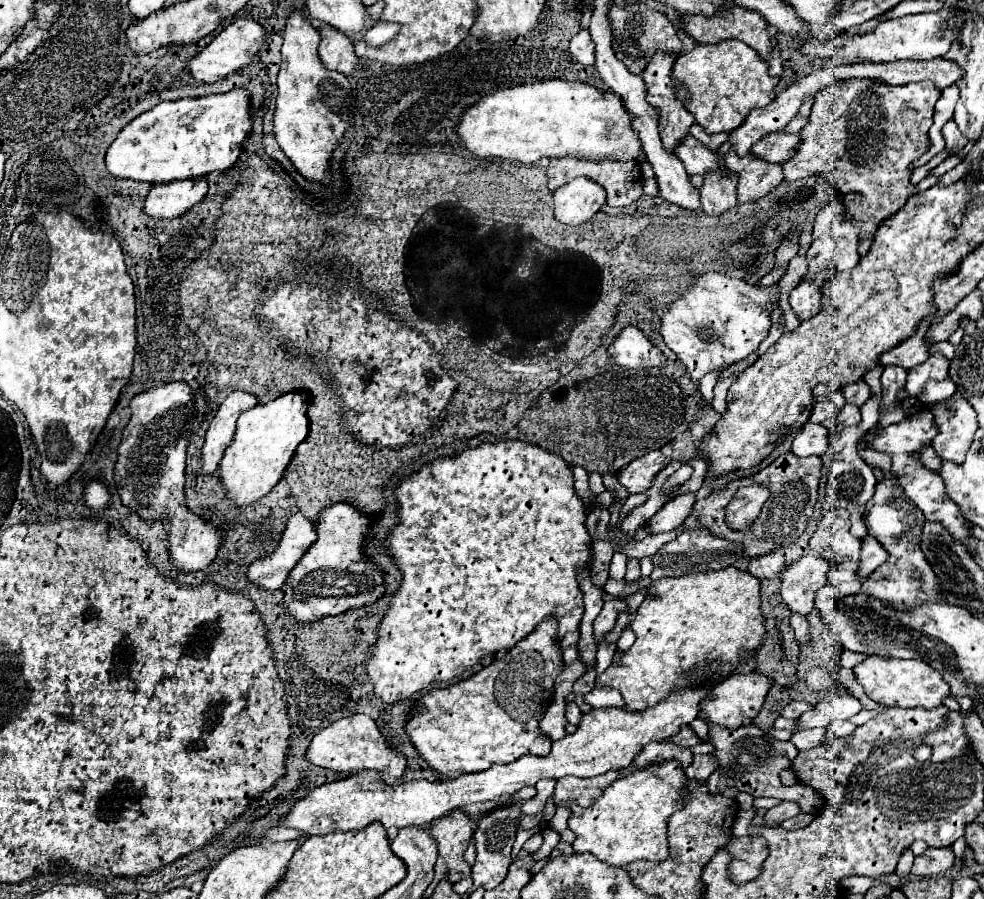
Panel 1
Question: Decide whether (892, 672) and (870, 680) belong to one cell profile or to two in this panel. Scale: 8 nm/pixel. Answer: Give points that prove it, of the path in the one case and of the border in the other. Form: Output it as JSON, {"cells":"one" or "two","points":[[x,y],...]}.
{"cells":"one","points":[[870,668]]}

